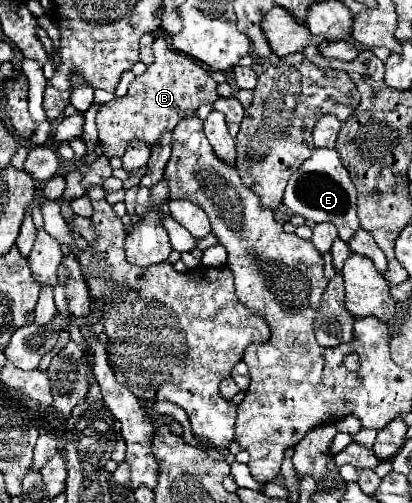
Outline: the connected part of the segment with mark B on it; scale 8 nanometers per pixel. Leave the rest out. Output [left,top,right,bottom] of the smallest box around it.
[96,38,218,156]

